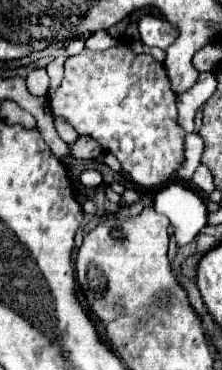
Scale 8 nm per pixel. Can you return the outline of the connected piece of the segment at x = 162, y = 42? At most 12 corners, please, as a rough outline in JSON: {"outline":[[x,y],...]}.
{"outline":[[143,16],[139,36],[147,46],[167,50],[175,28],[161,18]]}

